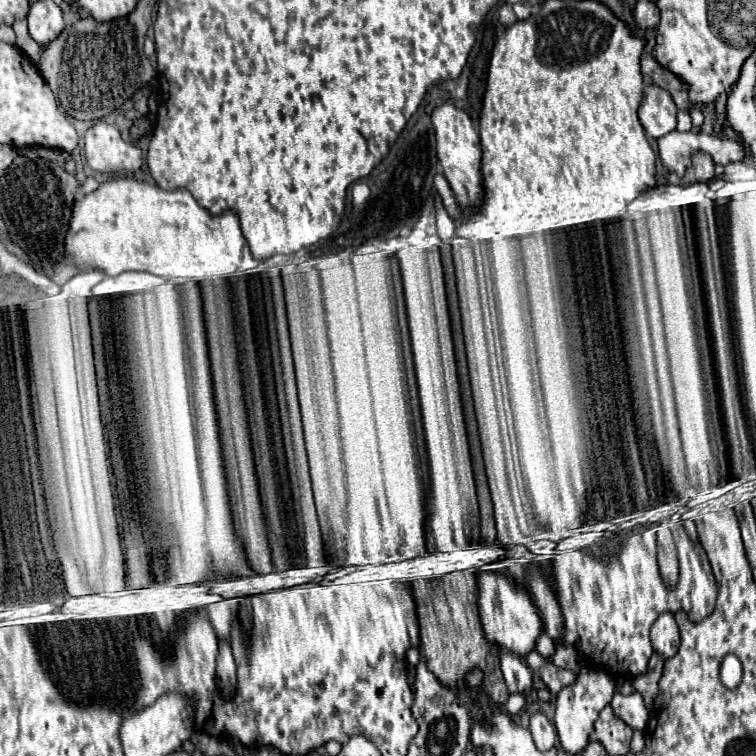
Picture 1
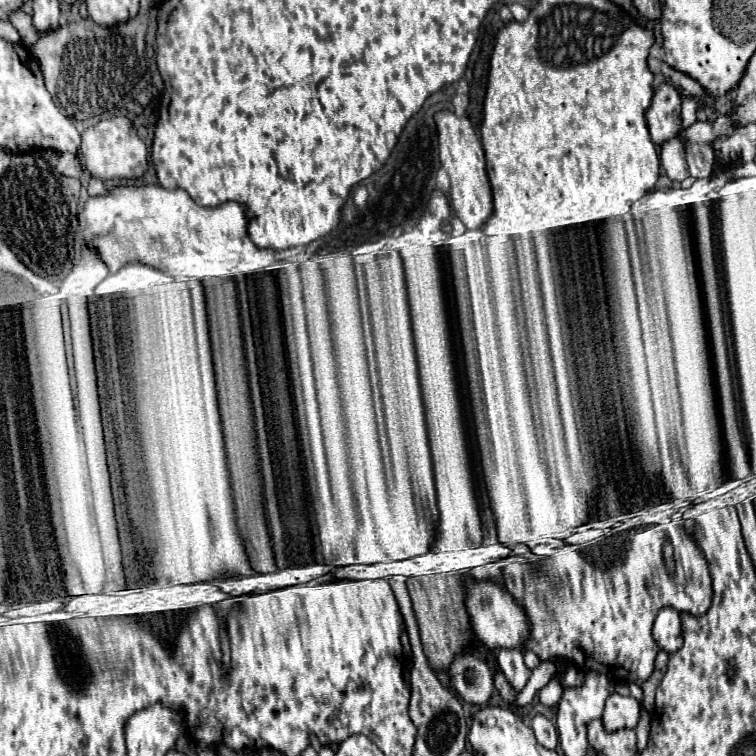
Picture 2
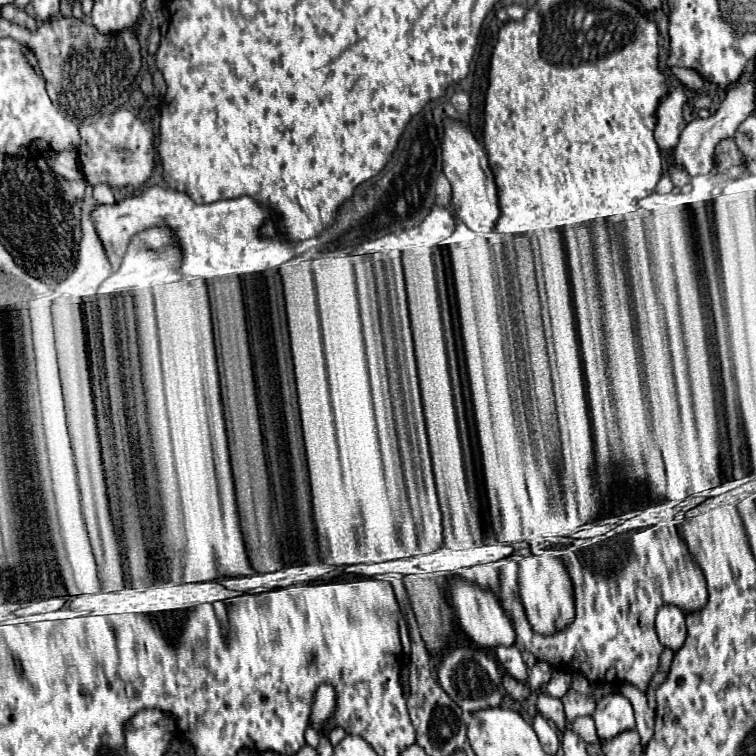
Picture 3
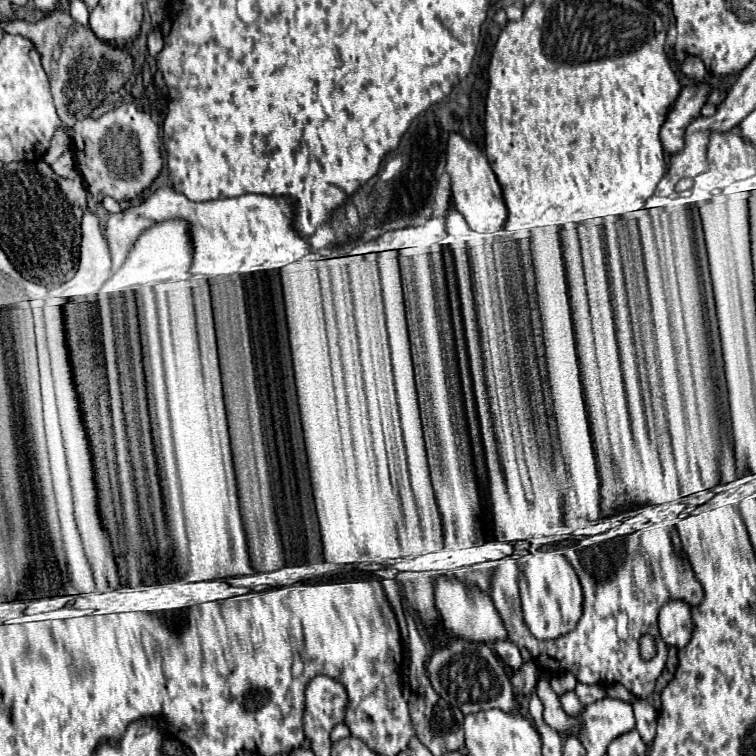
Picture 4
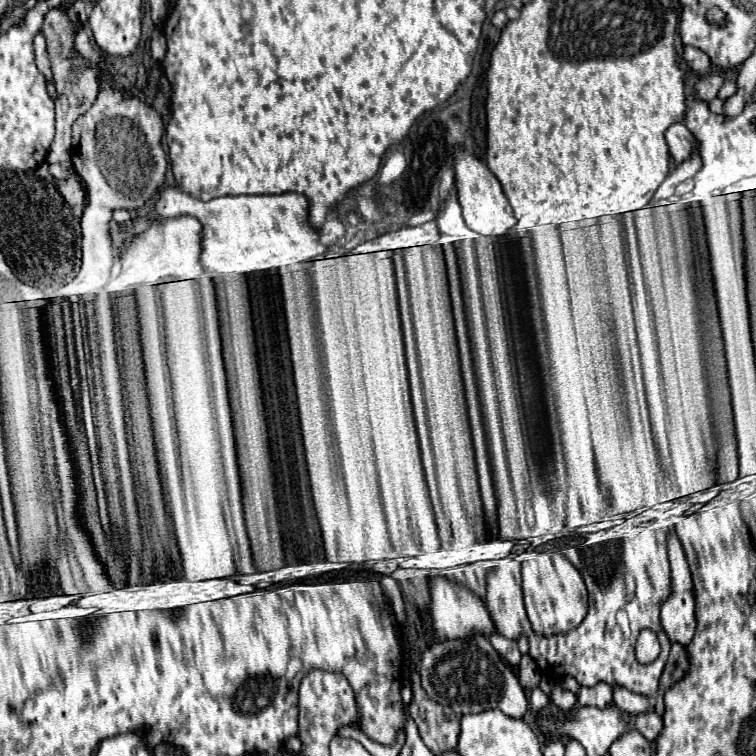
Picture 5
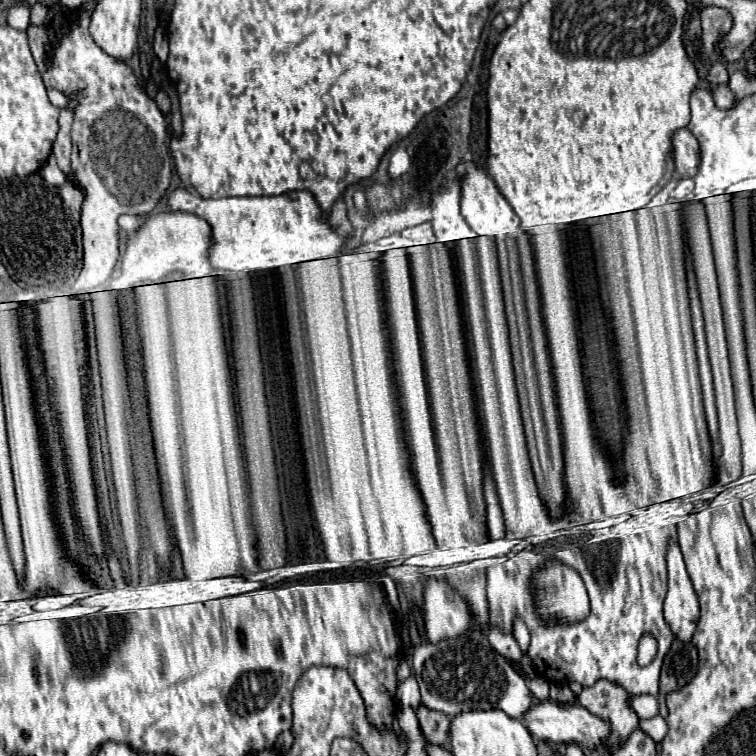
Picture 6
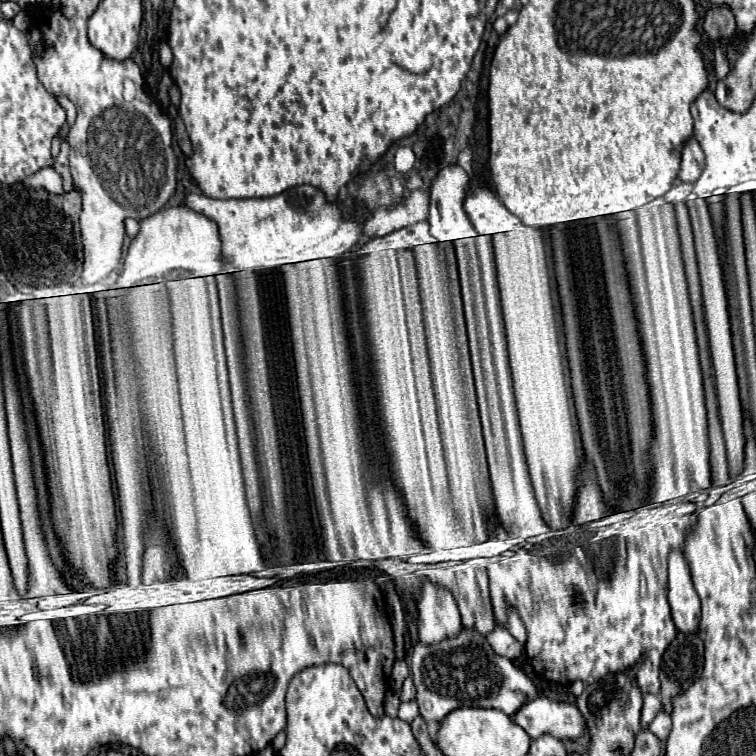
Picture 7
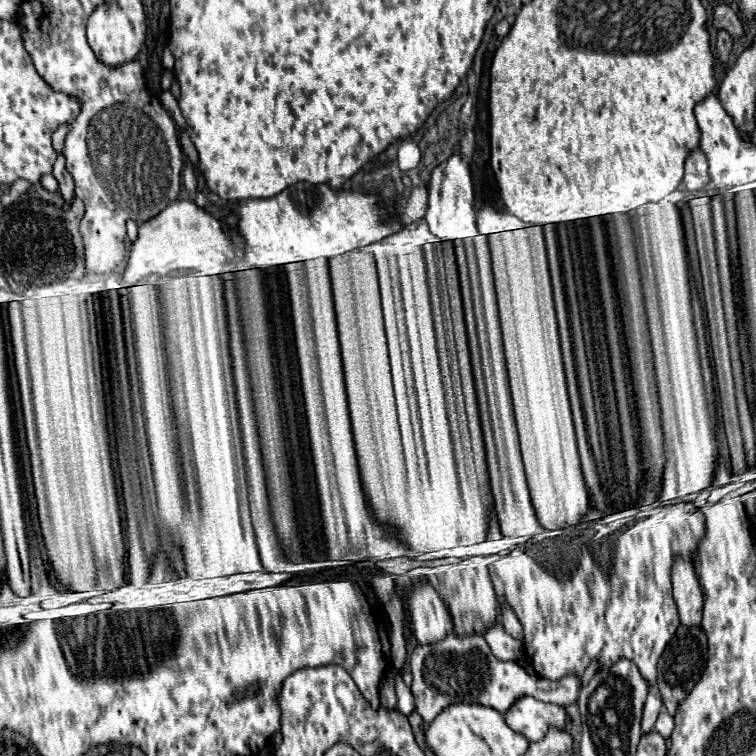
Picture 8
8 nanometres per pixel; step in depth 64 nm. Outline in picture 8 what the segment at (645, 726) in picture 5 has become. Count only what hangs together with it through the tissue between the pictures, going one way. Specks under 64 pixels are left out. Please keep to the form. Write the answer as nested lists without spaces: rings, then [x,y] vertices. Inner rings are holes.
[[[662,710],[656,720],[656,732],[660,732],[664,738],[668,738],[672,734],[672,730],[674,730],[674,718],[666,710]]]

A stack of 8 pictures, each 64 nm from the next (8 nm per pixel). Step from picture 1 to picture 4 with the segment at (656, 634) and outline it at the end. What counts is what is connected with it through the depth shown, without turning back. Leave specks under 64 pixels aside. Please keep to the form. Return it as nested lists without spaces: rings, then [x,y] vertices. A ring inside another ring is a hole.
[[[670,600],[660,608],[658,626],[662,640],[676,648],[684,648],[692,636],[694,624],[690,616],[690,606],[684,600]]]

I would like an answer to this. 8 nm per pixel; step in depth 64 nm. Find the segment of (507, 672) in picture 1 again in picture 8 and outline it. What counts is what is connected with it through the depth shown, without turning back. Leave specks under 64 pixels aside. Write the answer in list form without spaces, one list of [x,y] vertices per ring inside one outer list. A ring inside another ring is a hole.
[[[494,624],[492,628],[488,628],[484,638],[498,660],[510,660],[510,654],[522,654],[522,642],[512,638],[502,624]]]

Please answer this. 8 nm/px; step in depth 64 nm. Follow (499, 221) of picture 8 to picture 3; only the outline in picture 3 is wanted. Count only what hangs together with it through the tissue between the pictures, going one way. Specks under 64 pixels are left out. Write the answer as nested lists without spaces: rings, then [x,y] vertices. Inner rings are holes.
[[[446,120],[442,160],[444,160],[444,174],[452,184],[452,204],[454,204],[456,218],[460,218],[474,232],[494,230],[496,222],[500,220],[500,204],[498,204],[498,190],[496,190],[494,174],[488,166],[484,148],[476,142],[472,132],[464,124]]]

